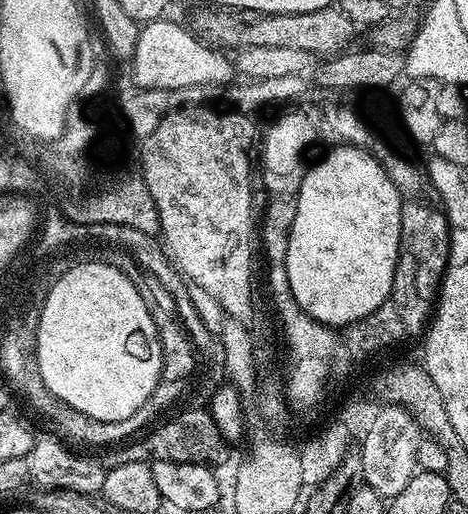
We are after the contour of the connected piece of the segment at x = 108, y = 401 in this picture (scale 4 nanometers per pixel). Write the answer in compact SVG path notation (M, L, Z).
M107 267L79 269L73 275L65 275L61 282L55 285L52 294L49 294L47 306L44 307L44 316L39 317L37 327L37 361L39 373L42 375L44 388L49 390L52 398L65 402L71 409L86 414L87 417L98 419L101 422L119 422L131 417L137 407L143 405L149 398L149 386L152 380L158 380L161 373L161 342L157 328L149 323L149 318L138 305L136 292L124 281L119 274Z

